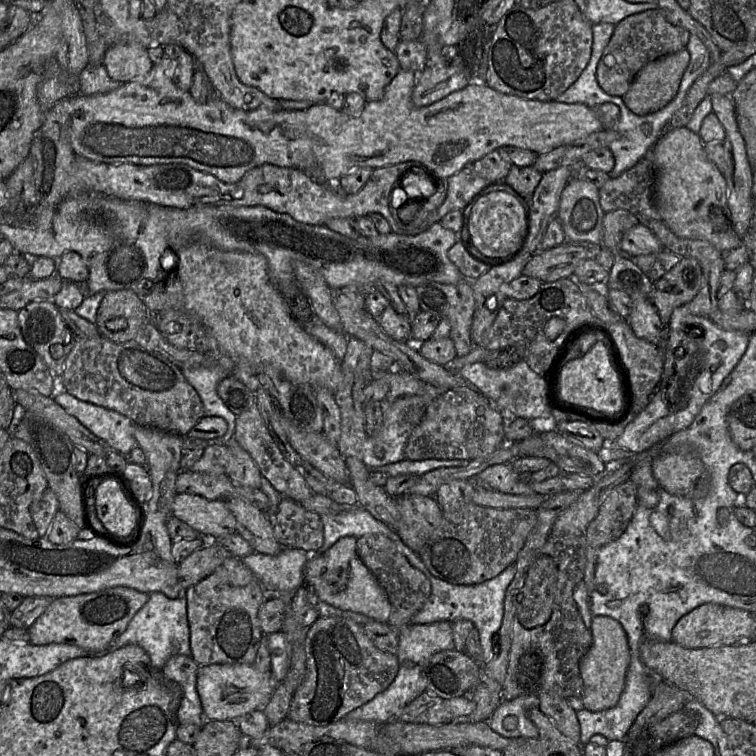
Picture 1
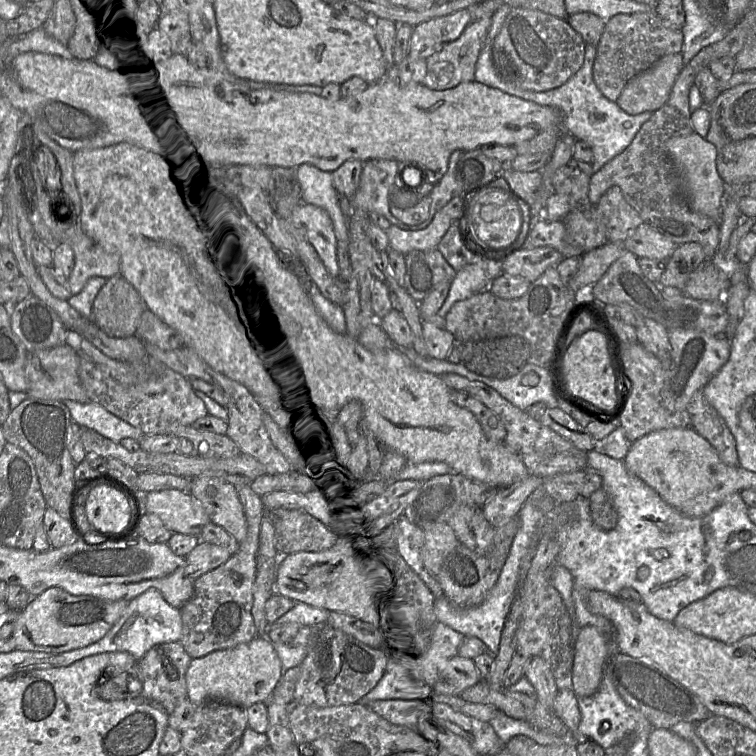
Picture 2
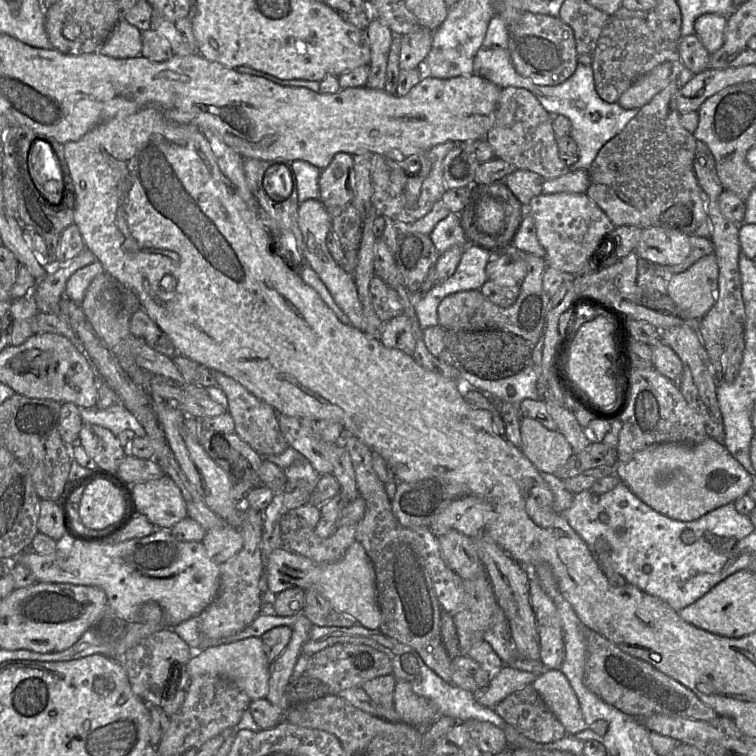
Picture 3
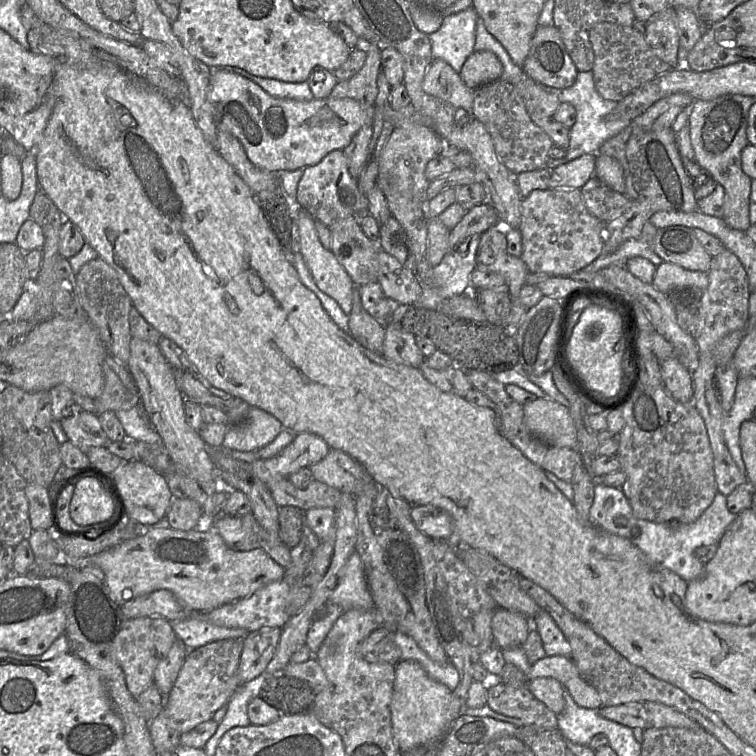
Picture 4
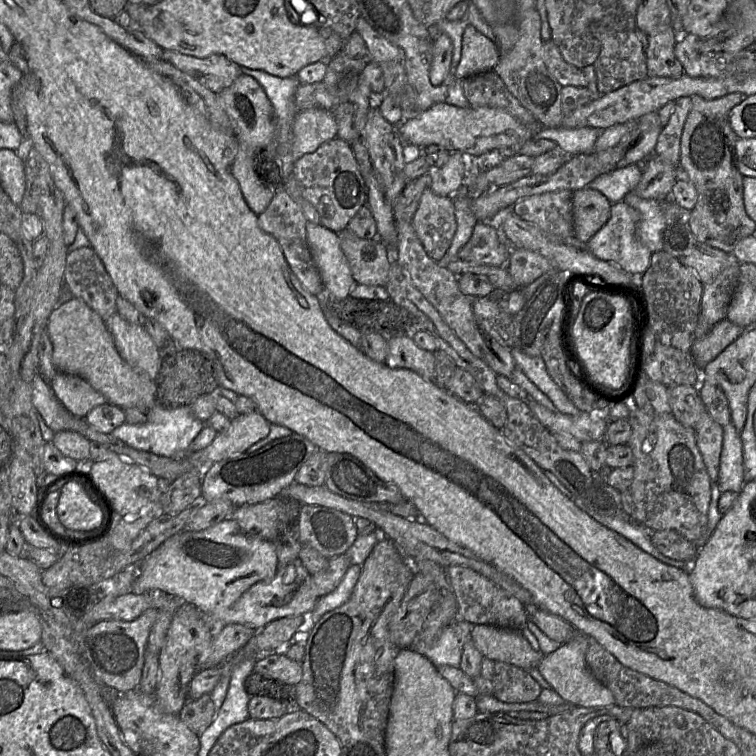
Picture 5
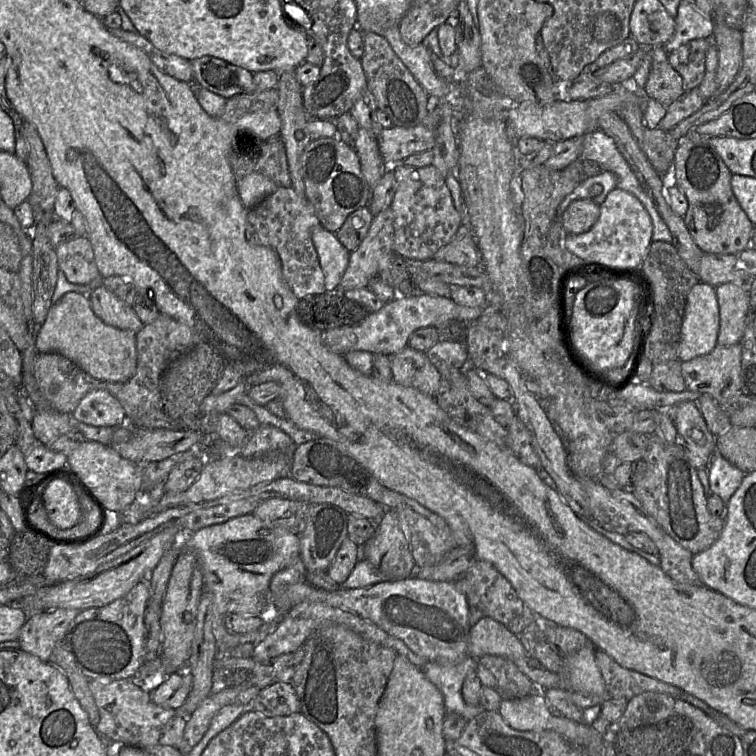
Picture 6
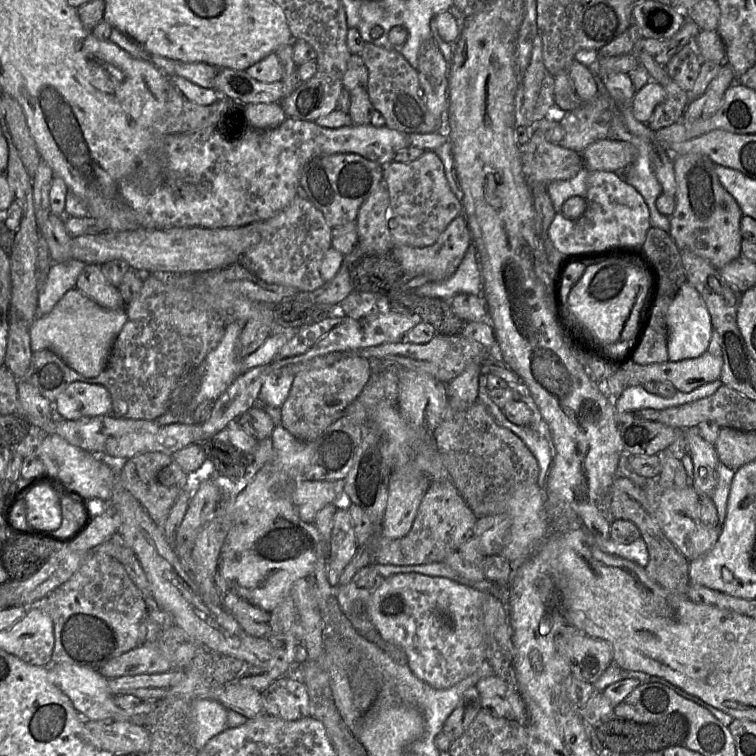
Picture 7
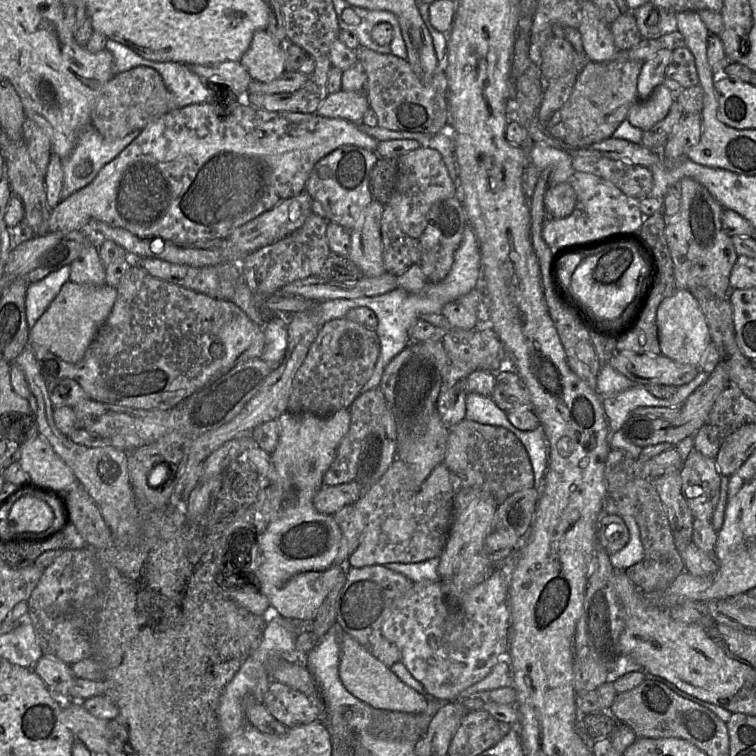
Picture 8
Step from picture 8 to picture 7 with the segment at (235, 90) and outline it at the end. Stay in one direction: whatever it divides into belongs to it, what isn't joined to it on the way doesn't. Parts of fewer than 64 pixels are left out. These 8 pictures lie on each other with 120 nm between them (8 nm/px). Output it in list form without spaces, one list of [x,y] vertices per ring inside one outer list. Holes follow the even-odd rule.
[[[150,55],[152,64],[166,75],[181,76],[204,88],[213,88],[218,68],[203,62],[182,62],[158,55]]]

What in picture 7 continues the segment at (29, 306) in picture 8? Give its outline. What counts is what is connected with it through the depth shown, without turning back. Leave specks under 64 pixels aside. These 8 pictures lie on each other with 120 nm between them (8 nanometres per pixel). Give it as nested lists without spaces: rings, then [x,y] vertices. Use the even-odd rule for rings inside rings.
[[[75,259],[52,264],[45,282],[38,289],[37,316],[51,312],[64,294],[76,287],[77,278],[85,265]]]

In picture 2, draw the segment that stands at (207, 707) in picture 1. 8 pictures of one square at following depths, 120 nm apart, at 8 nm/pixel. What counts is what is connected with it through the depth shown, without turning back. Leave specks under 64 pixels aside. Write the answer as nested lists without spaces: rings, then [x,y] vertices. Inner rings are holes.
[[[255,637],[234,648],[192,659],[186,672],[187,694],[195,707],[207,701],[221,701],[248,708],[266,702],[284,672],[272,642],[267,637]]]

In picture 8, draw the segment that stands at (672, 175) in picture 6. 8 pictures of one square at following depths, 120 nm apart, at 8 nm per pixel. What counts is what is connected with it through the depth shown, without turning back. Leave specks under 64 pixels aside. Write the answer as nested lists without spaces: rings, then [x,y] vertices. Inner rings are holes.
[[[692,178],[678,183],[681,194],[679,213],[668,220],[665,229],[667,245],[674,264],[675,289],[709,289],[715,296],[726,298],[731,290],[729,278],[739,255],[732,238],[722,228],[724,210],[702,184]]]

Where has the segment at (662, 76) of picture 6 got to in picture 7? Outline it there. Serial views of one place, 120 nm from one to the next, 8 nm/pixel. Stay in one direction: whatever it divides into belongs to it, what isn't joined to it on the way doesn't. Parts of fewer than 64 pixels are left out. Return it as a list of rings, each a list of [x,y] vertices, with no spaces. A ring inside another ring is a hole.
[[[671,79],[662,86],[666,92],[666,98],[655,108],[647,123],[647,126],[654,132],[679,122],[691,100],[690,94]]]

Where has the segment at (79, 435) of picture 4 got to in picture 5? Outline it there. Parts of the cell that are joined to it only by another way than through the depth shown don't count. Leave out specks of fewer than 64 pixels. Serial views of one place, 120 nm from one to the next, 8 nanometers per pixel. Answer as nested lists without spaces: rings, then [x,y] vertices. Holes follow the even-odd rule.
[[[36,374],[33,383],[32,402],[39,414],[45,419],[48,427],[54,432],[70,430],[68,420],[76,417],[71,414],[57,399],[47,392],[42,377]]]

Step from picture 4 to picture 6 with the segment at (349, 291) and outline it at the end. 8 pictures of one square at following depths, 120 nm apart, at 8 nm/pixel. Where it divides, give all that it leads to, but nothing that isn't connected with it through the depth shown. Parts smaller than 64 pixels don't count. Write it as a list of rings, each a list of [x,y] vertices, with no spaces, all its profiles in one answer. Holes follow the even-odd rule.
[[[321,224],[313,228],[311,236],[324,275],[326,292],[337,292],[349,263],[350,252],[335,233],[329,232]]]

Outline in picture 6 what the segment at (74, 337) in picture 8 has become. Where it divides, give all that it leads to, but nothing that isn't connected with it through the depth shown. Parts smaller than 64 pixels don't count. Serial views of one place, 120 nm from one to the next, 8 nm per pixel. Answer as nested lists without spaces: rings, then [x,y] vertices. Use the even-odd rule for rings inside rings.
[[[69,292],[53,304],[35,337],[40,353],[56,352],[76,364],[93,378],[126,382],[136,372],[136,334],[105,324],[93,312],[87,296]]]

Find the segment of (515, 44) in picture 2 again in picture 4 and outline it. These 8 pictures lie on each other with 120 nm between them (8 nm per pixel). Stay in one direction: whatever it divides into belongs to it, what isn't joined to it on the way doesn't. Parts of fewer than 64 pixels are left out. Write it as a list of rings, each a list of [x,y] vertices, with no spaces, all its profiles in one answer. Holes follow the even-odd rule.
[[[537,26],[522,70],[542,86],[563,89],[574,84],[578,70],[555,26]]]

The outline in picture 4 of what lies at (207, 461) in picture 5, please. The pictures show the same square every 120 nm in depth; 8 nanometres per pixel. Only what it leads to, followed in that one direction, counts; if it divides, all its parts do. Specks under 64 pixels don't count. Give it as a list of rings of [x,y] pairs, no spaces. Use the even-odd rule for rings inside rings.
[[[252,407],[243,422],[227,425],[221,446],[240,452],[265,447],[285,428],[272,414]]]

